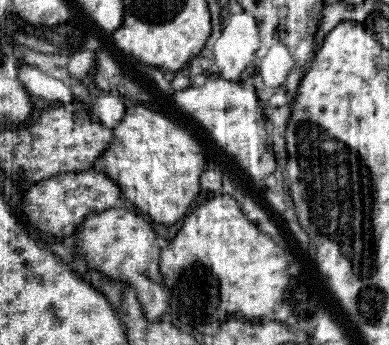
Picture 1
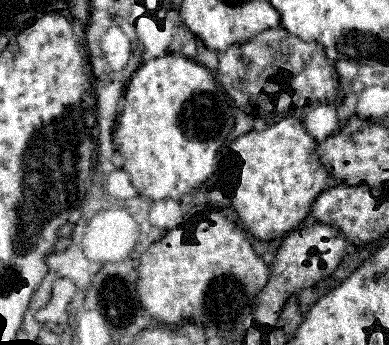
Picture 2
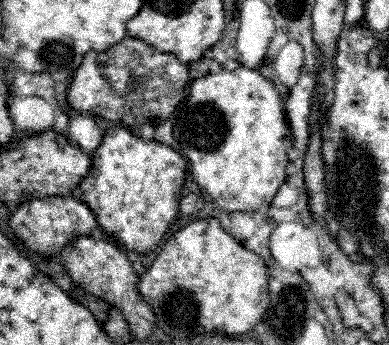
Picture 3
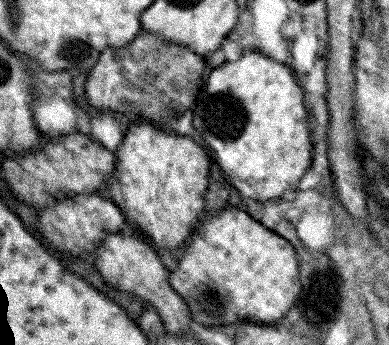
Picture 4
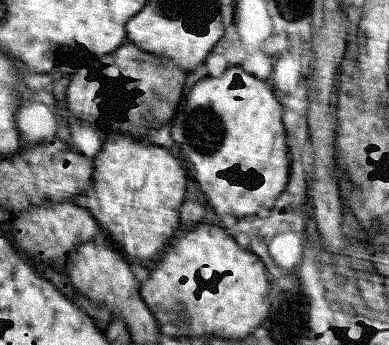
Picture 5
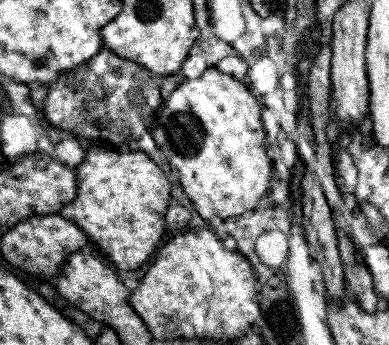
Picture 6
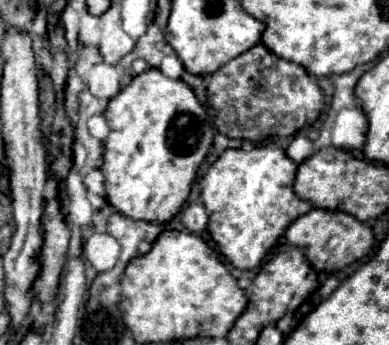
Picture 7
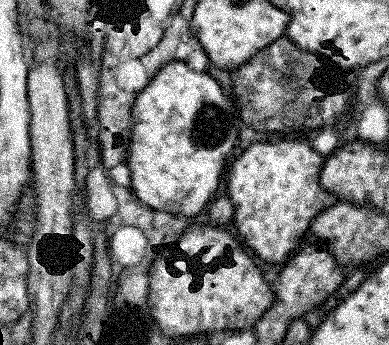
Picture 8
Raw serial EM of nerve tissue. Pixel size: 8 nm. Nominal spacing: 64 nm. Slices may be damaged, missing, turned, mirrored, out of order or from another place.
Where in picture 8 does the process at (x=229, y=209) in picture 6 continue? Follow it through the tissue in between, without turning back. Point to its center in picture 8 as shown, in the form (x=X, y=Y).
(x=181, y=132)

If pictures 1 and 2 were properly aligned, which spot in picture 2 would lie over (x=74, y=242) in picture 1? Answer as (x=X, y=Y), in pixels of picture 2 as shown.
(x=349, y=247)

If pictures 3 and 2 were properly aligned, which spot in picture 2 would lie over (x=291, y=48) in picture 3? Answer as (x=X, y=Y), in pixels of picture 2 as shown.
(x=116, y=39)

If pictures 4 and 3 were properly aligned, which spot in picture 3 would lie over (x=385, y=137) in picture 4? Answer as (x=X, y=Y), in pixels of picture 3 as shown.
(x=363, y=160)

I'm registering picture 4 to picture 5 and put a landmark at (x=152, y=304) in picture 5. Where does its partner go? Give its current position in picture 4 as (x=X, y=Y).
(x=184, y=294)

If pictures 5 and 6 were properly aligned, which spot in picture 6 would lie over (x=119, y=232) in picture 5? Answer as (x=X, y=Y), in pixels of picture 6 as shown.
(x=105, y=238)

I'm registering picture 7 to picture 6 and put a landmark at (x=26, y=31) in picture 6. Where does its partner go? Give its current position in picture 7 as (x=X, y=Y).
(x=337, y=21)

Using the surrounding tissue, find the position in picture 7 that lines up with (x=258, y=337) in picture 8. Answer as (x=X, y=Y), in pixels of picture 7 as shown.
(x=230, y=344)

